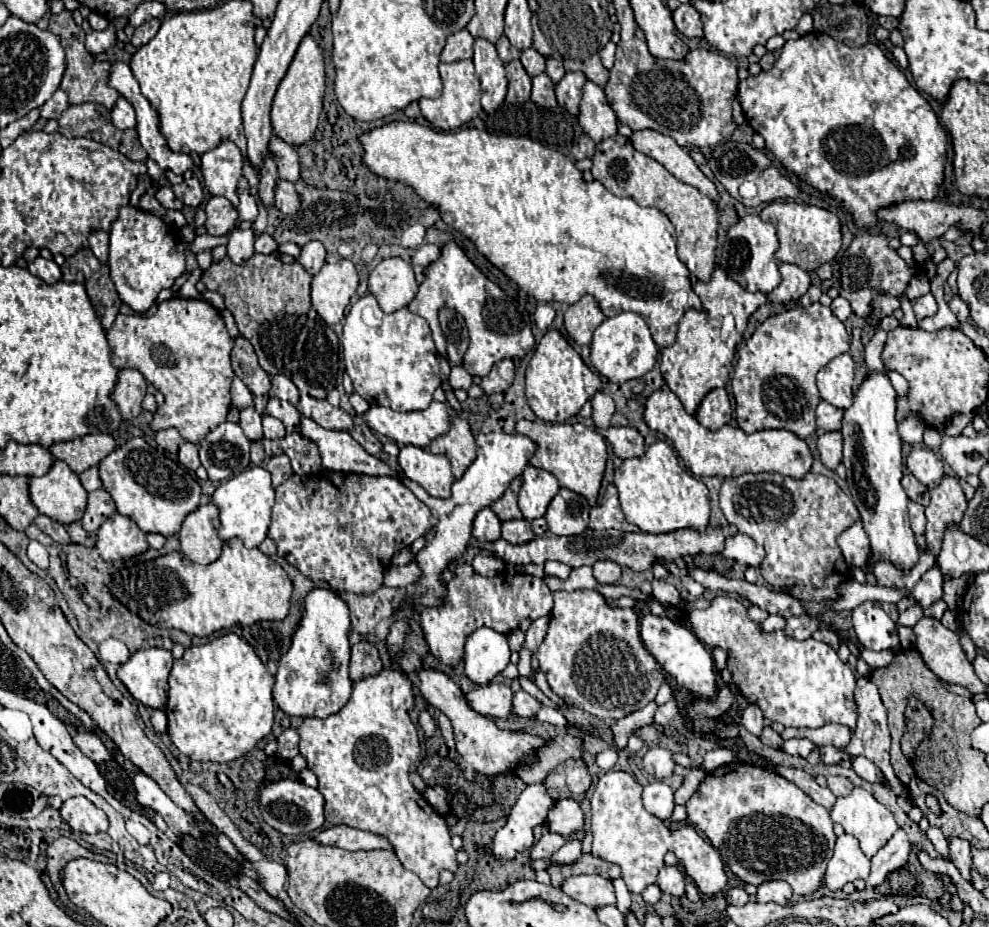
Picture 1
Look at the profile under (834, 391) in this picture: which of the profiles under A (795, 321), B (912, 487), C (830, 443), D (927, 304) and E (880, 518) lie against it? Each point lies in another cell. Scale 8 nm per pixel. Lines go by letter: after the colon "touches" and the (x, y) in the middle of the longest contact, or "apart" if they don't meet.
A: touches (823, 366)
B: apart
C: apart
D: apart
E: touches (852, 400)

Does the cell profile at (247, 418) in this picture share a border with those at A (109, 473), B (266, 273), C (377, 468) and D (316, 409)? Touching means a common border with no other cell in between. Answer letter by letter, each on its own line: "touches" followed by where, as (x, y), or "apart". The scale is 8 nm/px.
A: apart
B: apart
C: apart
D: apart

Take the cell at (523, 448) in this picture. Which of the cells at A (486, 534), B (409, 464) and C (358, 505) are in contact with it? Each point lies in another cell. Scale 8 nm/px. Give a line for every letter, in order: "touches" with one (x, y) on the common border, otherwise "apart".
A: touches (475, 517)
B: touches (426, 490)
C: touches (421, 501)

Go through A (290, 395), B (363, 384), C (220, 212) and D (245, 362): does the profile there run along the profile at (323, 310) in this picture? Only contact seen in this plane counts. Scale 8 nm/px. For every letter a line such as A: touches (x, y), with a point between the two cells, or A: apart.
A: apart
B: touches (345, 312)
C: apart
D: apart

